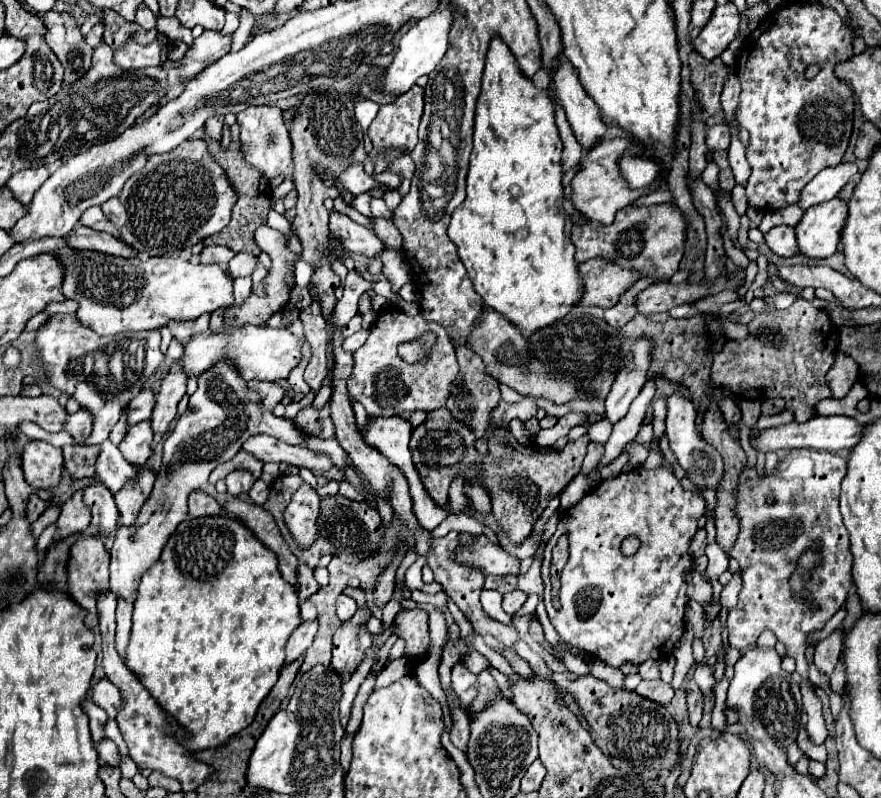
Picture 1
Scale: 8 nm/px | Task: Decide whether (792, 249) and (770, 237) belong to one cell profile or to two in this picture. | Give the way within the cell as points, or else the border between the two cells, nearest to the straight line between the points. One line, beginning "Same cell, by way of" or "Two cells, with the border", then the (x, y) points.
Same cell, by way of (781, 244)

